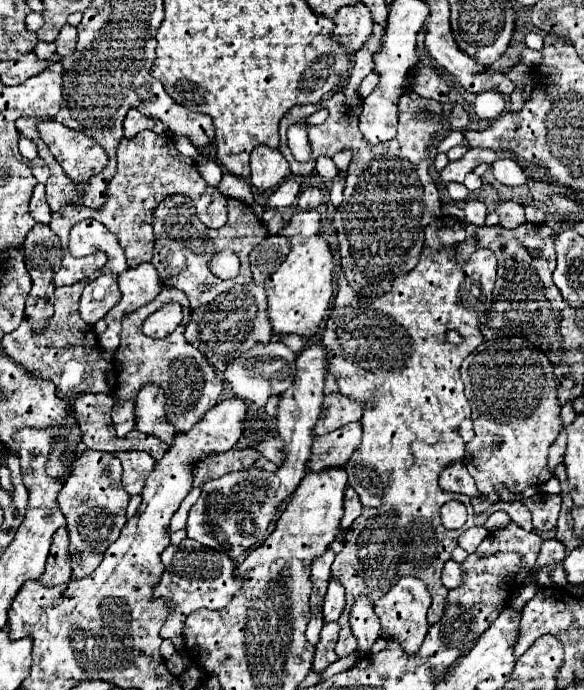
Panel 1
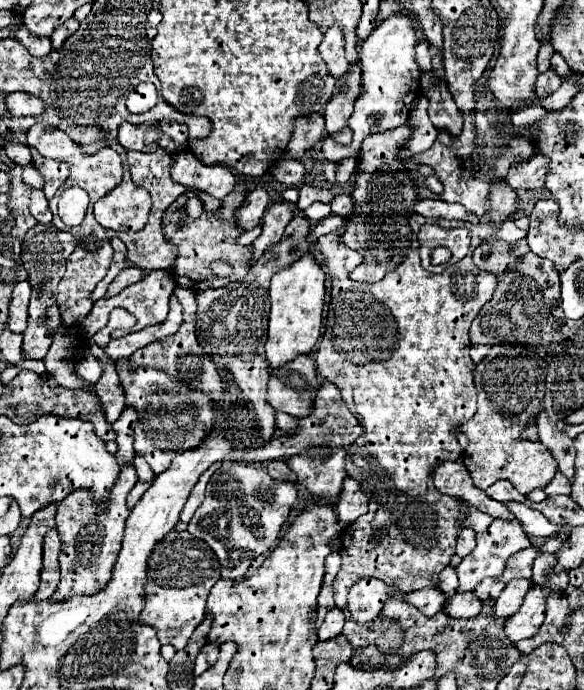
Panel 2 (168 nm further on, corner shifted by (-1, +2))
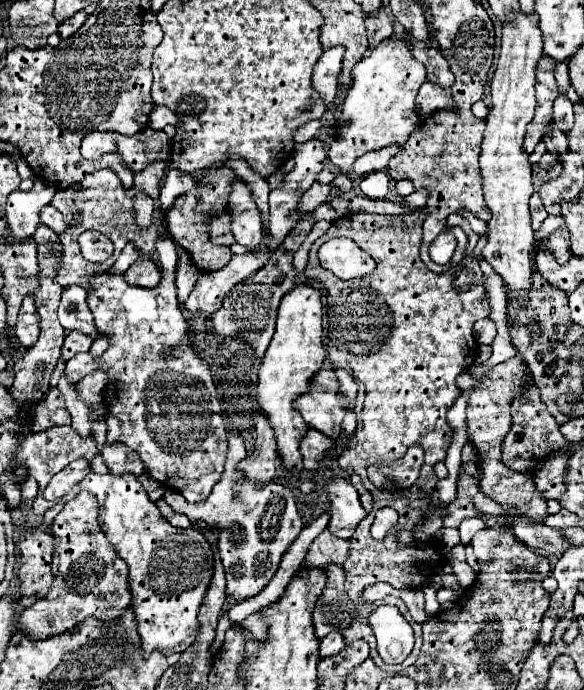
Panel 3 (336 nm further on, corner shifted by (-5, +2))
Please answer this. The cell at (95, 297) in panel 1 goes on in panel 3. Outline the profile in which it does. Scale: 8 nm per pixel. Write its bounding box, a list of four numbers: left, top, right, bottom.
[125,255,161,289]

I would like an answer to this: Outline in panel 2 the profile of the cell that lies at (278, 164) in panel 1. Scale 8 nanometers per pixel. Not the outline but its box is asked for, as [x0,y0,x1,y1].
[237,187,269,231]

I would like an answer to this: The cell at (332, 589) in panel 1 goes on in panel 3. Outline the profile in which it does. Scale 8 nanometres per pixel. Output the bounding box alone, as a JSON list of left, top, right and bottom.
[319,631,345,659]

